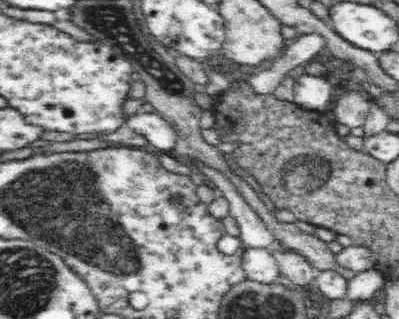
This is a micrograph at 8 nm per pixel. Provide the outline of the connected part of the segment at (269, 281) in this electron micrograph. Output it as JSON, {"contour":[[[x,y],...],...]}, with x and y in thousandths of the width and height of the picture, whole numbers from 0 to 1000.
{"contour":[[[617,781],[607,843],[617,850],[627,881],[657,887],[657,893],[692,893],[702,837],[692,824],[692,806],[672,781]]]}

